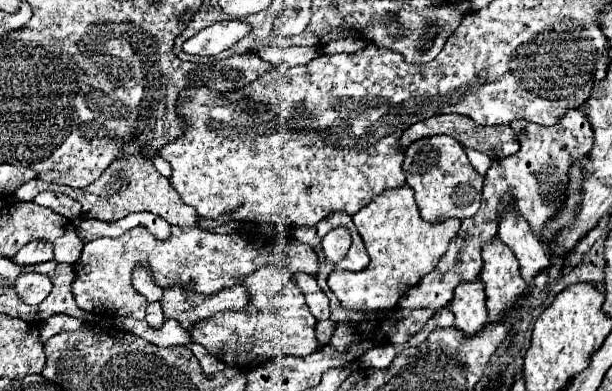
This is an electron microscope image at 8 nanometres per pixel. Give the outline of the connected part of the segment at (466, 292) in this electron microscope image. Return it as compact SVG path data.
M482 281L458 285L450 309L456 317L456 329L460 329L466 337L480 333L490 323Z

